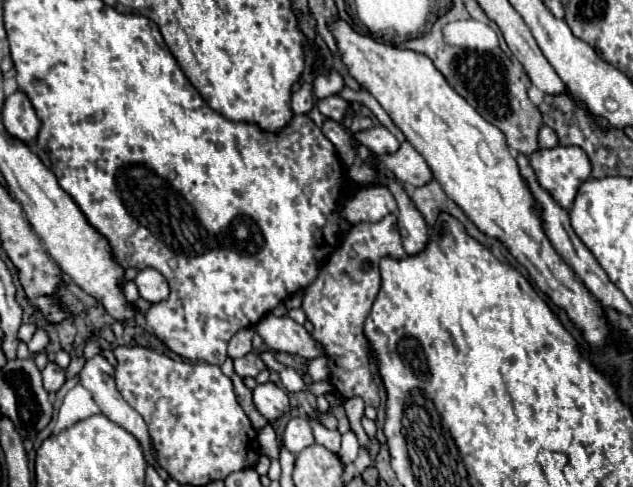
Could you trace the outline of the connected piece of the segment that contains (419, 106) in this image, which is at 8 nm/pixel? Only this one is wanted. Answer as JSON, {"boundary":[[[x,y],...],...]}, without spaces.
{"boundary":[[[337,18],[329,24],[335,36],[339,54],[349,74],[361,88],[371,92],[395,126],[405,134],[417,152],[429,164],[433,176],[443,186],[445,194],[461,206],[473,224],[487,236],[501,240],[509,252],[529,270],[535,284],[563,310],[573,324],[583,332],[583,338],[593,346],[607,344],[607,318],[599,300],[573,278],[573,270],[555,252],[543,232],[539,212],[533,206],[529,188],[517,176],[517,162],[509,154],[505,136],[493,128],[473,106],[467,104],[437,72],[433,62],[415,50],[387,46],[371,36],[357,34],[345,20]]]}

